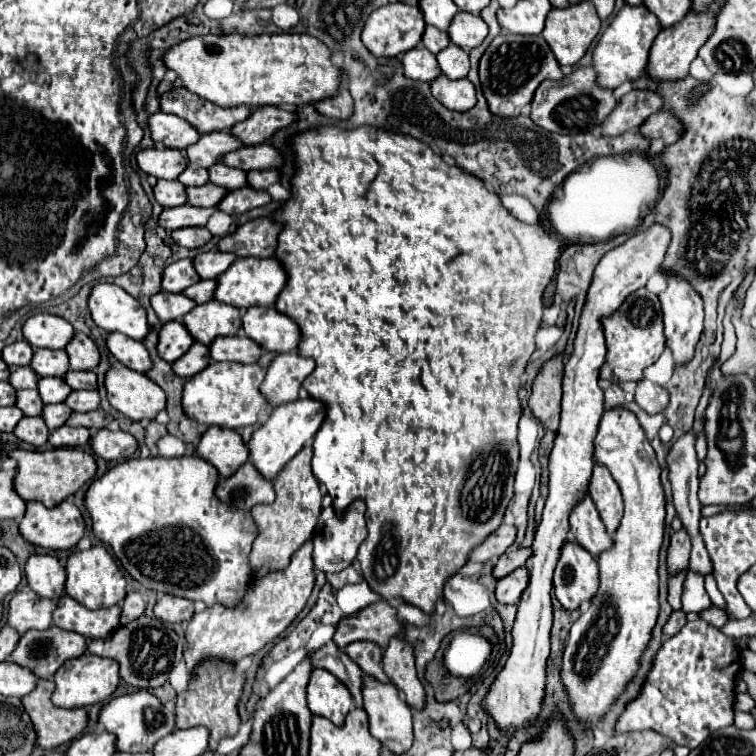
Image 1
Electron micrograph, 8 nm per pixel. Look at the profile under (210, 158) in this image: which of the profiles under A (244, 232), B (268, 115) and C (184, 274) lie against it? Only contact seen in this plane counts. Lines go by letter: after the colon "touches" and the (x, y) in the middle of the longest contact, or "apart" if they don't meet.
A: apart
B: touches (235, 137)
C: apart

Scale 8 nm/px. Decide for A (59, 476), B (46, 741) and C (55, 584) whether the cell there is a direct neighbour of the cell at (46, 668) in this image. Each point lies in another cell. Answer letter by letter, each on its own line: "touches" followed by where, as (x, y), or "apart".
A: apart
B: touches (46, 679)
C: apart

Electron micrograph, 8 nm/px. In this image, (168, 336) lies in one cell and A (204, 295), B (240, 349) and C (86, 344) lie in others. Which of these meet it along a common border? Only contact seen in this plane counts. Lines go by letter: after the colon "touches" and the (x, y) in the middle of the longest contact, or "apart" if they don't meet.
A: apart
B: apart
C: apart

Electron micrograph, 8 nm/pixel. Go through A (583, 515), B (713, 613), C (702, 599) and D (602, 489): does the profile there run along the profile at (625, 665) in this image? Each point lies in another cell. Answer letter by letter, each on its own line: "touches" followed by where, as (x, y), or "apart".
A: touches (607, 549)
B: apart
C: apart
D: touches (619, 490)

